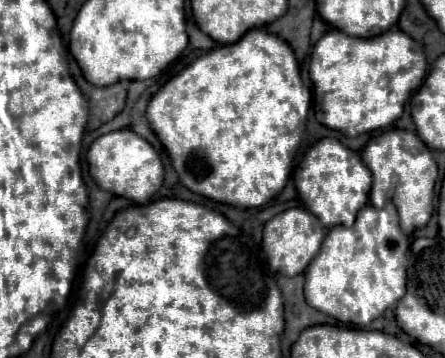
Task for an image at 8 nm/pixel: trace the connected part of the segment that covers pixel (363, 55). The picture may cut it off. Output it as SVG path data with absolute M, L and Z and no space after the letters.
M330 30L316 42L310 56L316 118L346 136L386 128L400 118L406 100L423 84L426 70L422 46L402 30L388 30L374 38L354 38L340 30Z

